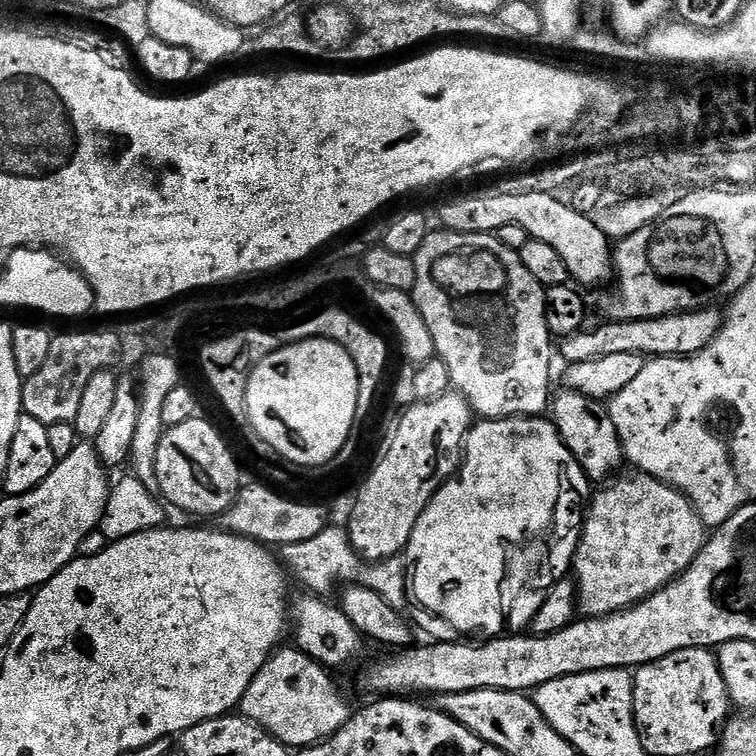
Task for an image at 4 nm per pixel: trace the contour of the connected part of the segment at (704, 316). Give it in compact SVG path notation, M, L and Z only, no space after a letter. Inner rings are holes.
M705 306L695 312L675 312L649 320L614 320L600 324L597 328L585 327L572 336L563 337L558 344L558 356L568 364L583 360L610 358L610 354L640 353L645 358L658 356L692 356L701 352L720 333L722 312L716 306Z

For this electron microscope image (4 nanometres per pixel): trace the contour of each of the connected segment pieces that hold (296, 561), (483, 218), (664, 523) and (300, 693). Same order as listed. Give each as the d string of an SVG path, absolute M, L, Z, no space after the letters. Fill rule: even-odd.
M329 524L306 542L284 544L279 547L278 558L287 573L296 576L311 593L319 596L329 595L331 582L344 581L344 584L358 584L366 589L374 590L385 598L391 608L401 611L407 605L407 561L399 556L391 556L382 561L369 562L361 559L354 551L345 527Z
M481 191L481 196L460 196L440 208L440 220L449 232L491 232L495 234L502 226L517 224L528 232L529 237L538 242L546 242L558 250L562 262L566 262L569 277L577 285L600 284L609 279L614 268L614 248L608 236L596 224L591 215L572 208L571 203L559 200L559 195L551 192L524 194L489 194Z
M628 471L632 472L609 479L601 487L605 488L597 496L595 493L591 497L586 508L584 526L580 530L580 541L576 547L576 557L572 560L571 571L576 572L574 583L579 611L588 618L622 612L639 600L645 600L647 596L682 575L704 548L706 529L692 501L677 488L663 484L661 480L647 476L645 472Z
M295 647L283 648L265 660L262 670L246 686L238 712L245 720L265 728L285 748L299 750L333 736L347 722L350 707L339 686L328 677L329 669Z

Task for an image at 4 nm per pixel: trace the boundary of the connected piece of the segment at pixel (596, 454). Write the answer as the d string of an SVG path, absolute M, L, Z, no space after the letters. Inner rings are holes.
M571 390L563 391L551 397L550 419L555 424L562 442L568 447L570 454L574 454L589 481L607 481L617 471L615 468L620 463L623 465L626 460L624 447L618 438L618 430L610 418L608 409L601 401L586 394Z

